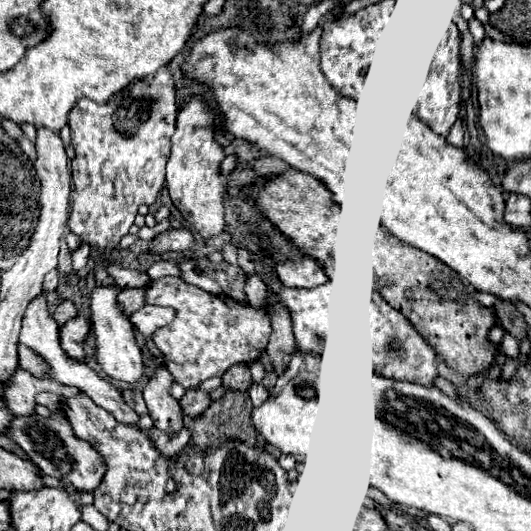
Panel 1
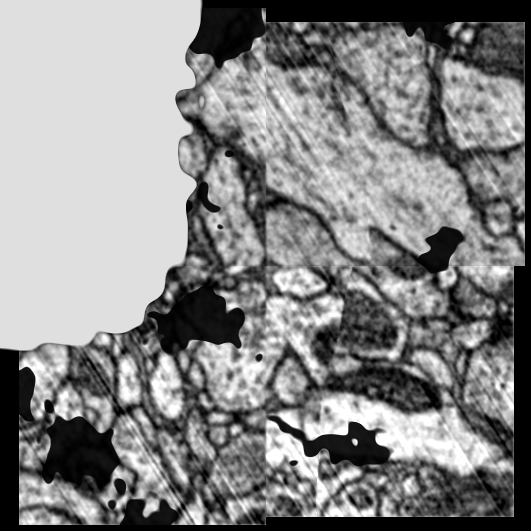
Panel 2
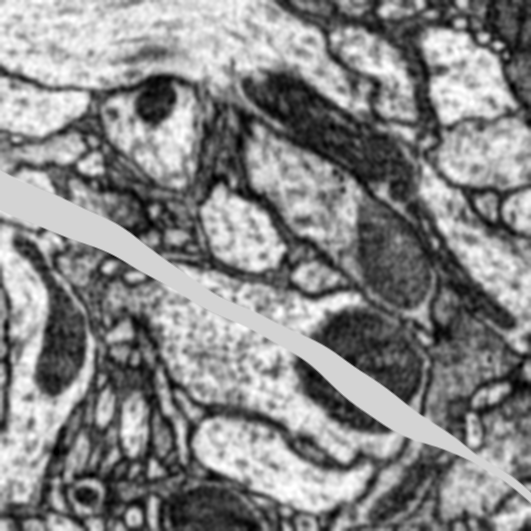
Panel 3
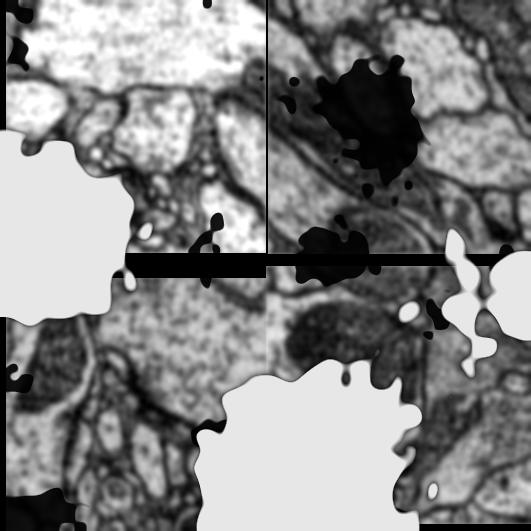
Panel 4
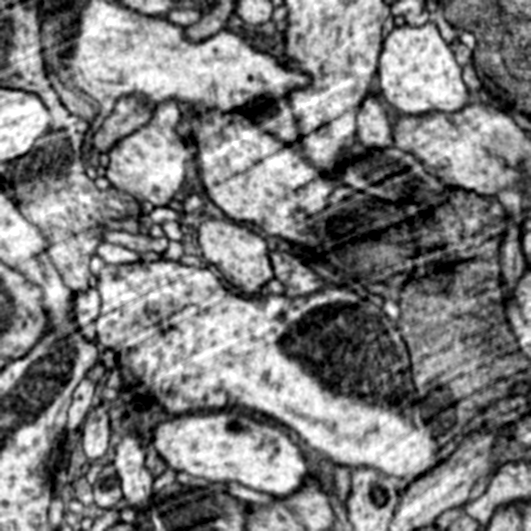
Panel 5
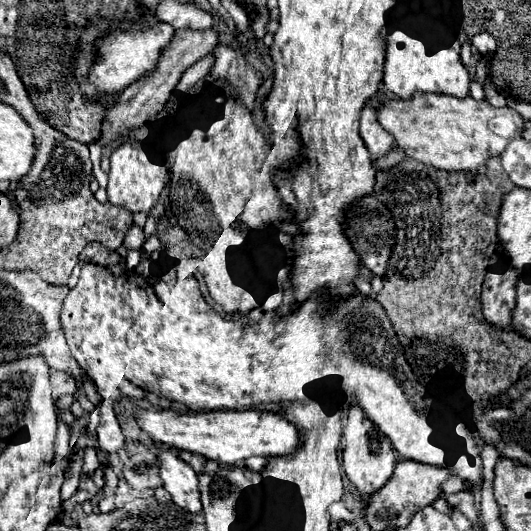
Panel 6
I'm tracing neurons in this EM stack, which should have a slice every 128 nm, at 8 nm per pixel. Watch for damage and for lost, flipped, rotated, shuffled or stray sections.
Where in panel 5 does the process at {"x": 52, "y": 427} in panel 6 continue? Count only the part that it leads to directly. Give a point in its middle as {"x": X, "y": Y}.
{"x": 4, "y": 473}

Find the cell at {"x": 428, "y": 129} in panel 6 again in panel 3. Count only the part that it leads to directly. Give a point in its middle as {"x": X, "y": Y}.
{"x": 504, "y": 153}

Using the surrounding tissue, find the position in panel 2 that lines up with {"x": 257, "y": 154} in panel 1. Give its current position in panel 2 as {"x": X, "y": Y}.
{"x": 283, "y": 191}

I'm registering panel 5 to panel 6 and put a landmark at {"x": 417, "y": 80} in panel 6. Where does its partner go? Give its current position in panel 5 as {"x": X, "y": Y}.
{"x": 407, "y": 86}

